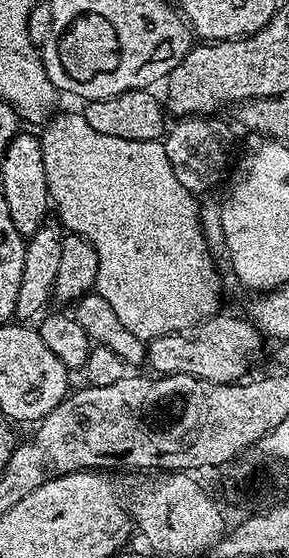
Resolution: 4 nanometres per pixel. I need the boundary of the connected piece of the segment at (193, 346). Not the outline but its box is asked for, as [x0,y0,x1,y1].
[146,316,265,384]

